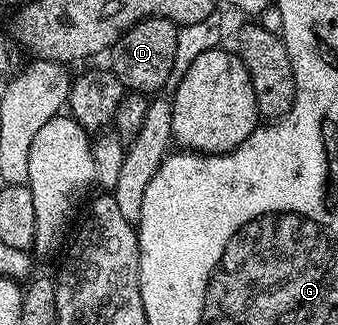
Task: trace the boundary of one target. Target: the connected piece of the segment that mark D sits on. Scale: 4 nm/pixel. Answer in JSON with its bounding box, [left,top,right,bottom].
[109,17,179,95]

